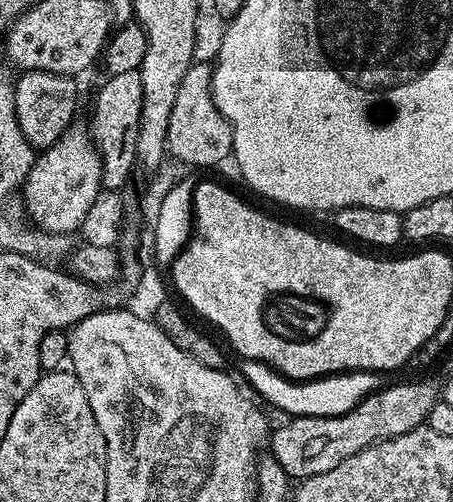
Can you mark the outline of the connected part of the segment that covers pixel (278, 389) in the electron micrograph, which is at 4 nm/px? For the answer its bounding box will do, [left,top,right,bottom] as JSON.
[244,361,381,417]

